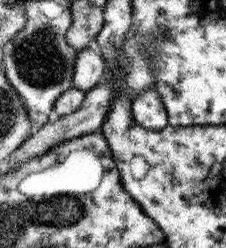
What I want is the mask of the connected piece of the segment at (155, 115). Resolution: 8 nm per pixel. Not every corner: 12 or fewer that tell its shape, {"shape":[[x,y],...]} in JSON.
{"shape":[[155,89],[133,99],[137,124],[159,131],[169,126],[167,108]]}

